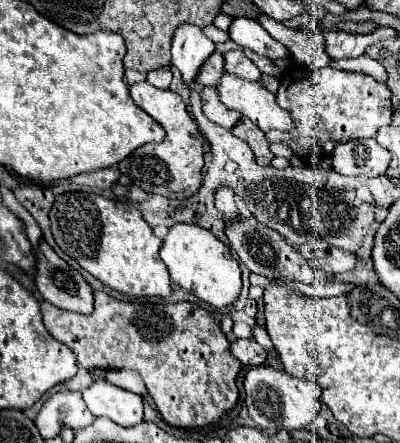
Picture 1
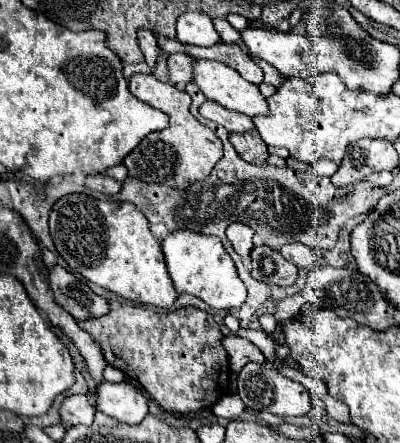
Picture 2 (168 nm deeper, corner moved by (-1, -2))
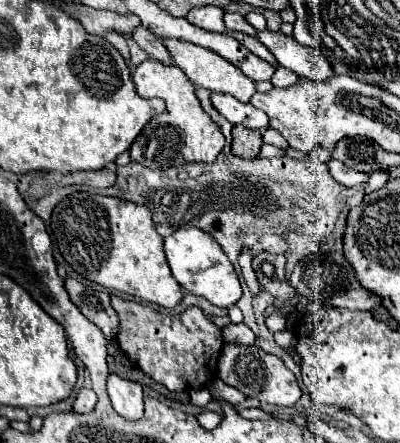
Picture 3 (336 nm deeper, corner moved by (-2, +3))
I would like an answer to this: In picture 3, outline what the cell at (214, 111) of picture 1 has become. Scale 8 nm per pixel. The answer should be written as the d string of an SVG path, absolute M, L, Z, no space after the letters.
M211 93L211 103L233 125L243 125L243 127L249 127L249 129L269 127L269 117L261 109L253 107L251 103L235 101L233 95Z

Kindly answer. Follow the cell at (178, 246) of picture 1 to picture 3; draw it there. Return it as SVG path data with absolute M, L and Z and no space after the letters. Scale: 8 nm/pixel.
M195 227L177 229L175 233L171 233L165 239L165 255L167 255L173 277L189 293L205 297L209 303L213 303L217 307L225 307L225 309L229 309L231 305L235 305L239 301L243 291L241 291L239 277L235 273L235 267L223 253L221 245L211 235L207 235Z

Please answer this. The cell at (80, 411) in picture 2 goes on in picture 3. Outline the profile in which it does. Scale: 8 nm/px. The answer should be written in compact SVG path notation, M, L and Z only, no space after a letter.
M81 389L79 395L77 395L77 399L75 399L73 409L75 409L77 413L89 413L89 411L93 411L95 403L97 403L95 391L93 391L93 389Z

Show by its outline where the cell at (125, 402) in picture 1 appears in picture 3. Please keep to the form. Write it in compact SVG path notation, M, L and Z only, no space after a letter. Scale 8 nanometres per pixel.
M109 375L107 393L113 403L113 409L125 419L143 417L143 387L139 383L121 379L117 375Z

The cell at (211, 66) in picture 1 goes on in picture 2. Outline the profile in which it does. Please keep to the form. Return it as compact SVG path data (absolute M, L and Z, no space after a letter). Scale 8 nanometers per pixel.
M182 52L170 54L166 64L170 68L172 84L176 84L176 86L190 84L194 80L194 62L196 62L196 58L190 58L190 54L182 54Z

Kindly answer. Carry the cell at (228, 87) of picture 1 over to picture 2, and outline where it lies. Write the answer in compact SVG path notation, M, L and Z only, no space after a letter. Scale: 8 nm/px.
M196 60L194 82L208 100L214 100L228 110L236 110L250 118L270 114L268 102L260 94L258 86L246 82L234 68L222 62Z

